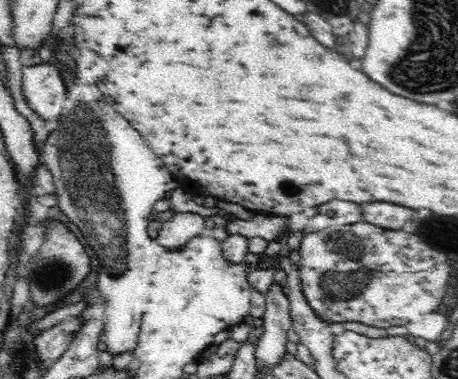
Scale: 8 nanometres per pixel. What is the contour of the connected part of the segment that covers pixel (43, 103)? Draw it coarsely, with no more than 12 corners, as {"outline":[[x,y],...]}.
{"outline":[[55,65],[23,66],[22,93],[45,122],[60,117],[66,89]]}

